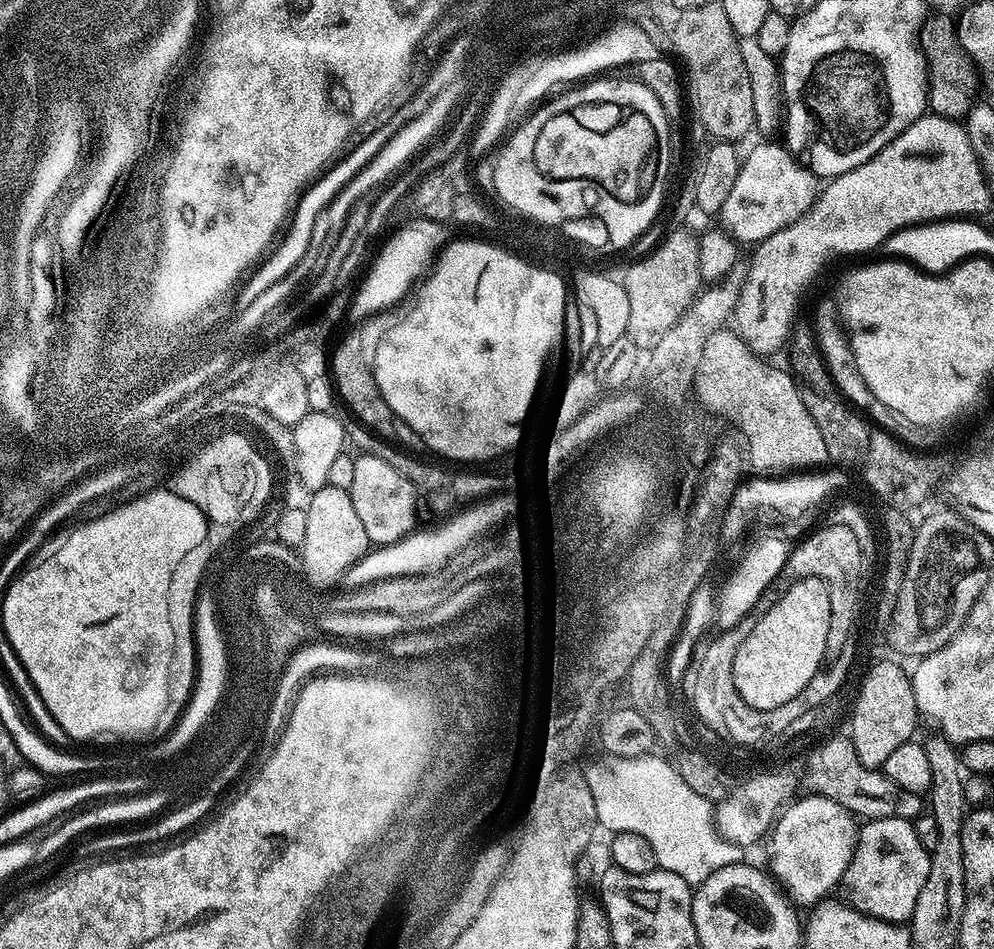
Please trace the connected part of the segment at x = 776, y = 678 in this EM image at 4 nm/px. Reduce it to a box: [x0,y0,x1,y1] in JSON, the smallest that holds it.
[730,577,831,712]

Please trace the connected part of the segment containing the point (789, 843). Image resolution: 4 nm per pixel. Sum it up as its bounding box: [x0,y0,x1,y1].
[767,795,858,909]

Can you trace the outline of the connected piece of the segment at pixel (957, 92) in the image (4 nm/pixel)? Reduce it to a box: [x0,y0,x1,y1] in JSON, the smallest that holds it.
[920,11,978,117]

